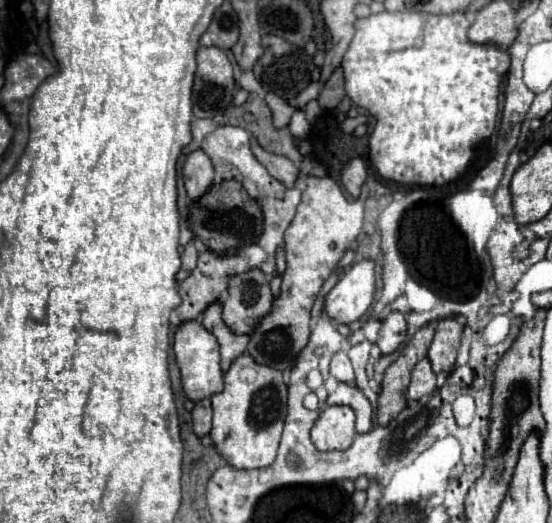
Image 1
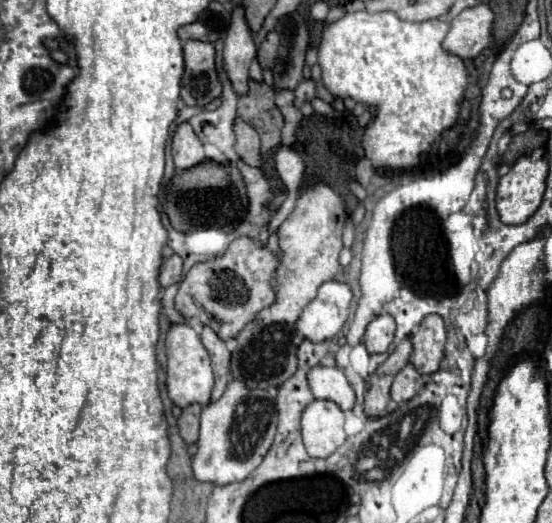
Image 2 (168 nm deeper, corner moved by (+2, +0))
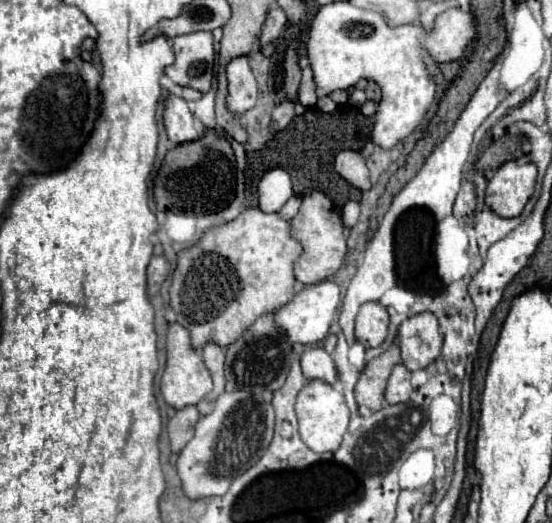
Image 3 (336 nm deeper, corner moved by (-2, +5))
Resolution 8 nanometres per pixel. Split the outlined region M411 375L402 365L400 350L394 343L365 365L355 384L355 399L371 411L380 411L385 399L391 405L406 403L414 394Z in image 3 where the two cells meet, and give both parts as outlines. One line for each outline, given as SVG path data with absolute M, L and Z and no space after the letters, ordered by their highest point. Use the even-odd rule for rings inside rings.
M394 343L387 351L383 351L379 357L371 359L365 365L355 384L355 399L359 405L369 407L371 411L382 409L389 374L399 362L401 362L400 350Z
M402 362L395 365L389 374L385 389L385 399L387 403L396 405L410 401L414 394L414 388L410 383L412 372L409 372Z

